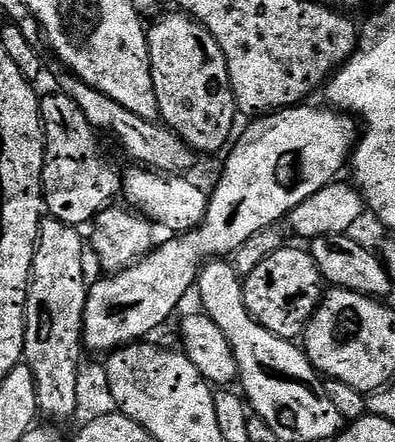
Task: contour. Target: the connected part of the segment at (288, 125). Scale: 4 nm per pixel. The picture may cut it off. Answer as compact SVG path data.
M306 102L298 104L296 108L283 108L279 112L270 112L268 114L261 114L256 117L257 120L241 137L236 137L235 143L228 149L229 157L225 160L225 169L221 172L221 178L213 190L208 193L209 206L207 208L206 217L203 218L197 228L190 230L190 232L182 232L174 235L173 240L169 240L166 244L158 243L153 251L147 256L142 256L136 264L129 265L128 268L121 272L114 272L106 275L106 280L97 280L88 285L89 297L85 299L85 331L83 333L83 344L86 349L89 348L93 352L102 352L108 354L118 348L123 348L127 344L135 344L144 341L152 334L156 328L161 328L173 316L173 311L180 306L185 300L185 295L188 292L194 291L197 283L197 277L201 275L202 268L214 258L225 258L230 254L235 254L243 246L243 242L247 242L247 238L251 238L251 234L259 234L259 230L267 230L274 226L280 225L282 221L288 217L290 212L295 210L295 206L299 206L303 202L307 202L307 198L311 198L311 194L319 194L319 190L323 190L323 186L334 183L338 179L337 176L341 172L341 167L346 167L347 161L350 159L351 153L359 140L359 124L352 115L346 114L340 110L334 110L332 107L324 106L325 108L312 108L312 103Z

